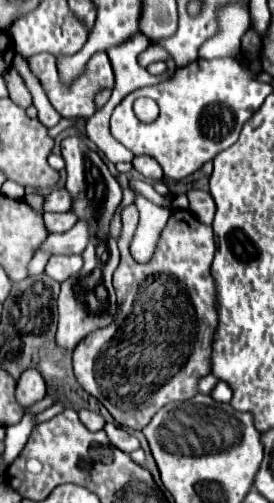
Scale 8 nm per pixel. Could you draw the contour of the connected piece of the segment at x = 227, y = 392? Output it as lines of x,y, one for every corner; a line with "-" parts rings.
218,381
216,389
212,391
212,397
214,397
216,401
228,403
228,401
232,401
232,387
230,387
226,381

